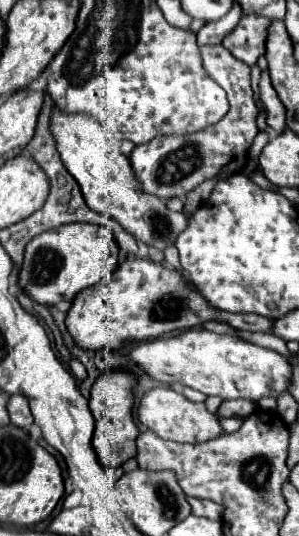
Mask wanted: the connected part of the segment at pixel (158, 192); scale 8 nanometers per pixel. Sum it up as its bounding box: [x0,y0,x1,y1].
[130,45,258,199]

